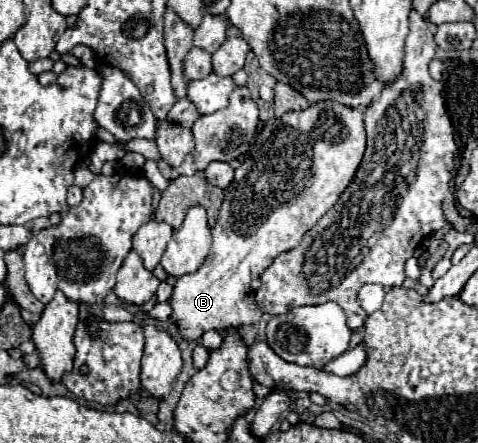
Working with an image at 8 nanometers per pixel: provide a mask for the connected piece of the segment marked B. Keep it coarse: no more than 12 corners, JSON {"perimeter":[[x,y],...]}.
{"perimeter":[[361,109],[265,123],[169,305],[189,341],[259,323],[249,283],[339,201]]}

